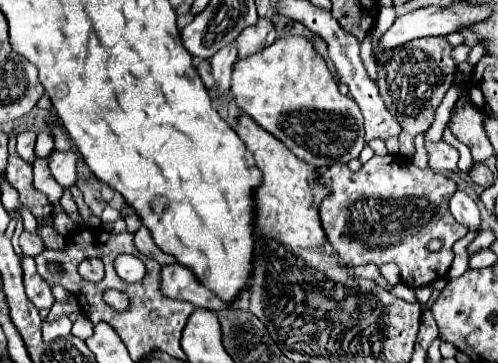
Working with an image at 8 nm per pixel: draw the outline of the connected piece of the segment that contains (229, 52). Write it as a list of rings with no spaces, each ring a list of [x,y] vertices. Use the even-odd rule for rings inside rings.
[[[235,40],[225,44],[209,62],[213,68],[213,78],[217,78],[217,92],[225,94],[225,90],[229,90],[229,74],[233,70],[233,64],[237,62],[237,46]]]

